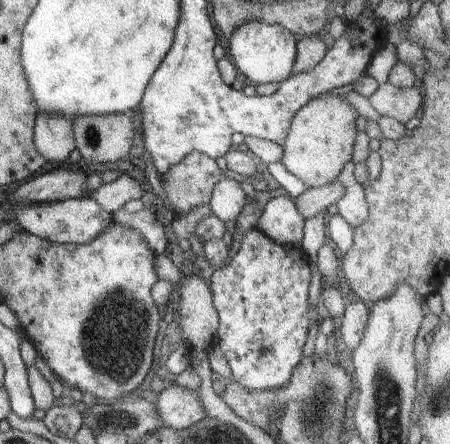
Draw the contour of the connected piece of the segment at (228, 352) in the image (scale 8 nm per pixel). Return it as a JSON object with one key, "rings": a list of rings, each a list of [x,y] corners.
{"rings":[[[257,227],[250,229],[237,242],[231,261],[210,276],[210,292],[219,316],[217,345],[230,366],[234,383],[248,390],[274,390],[289,384],[292,370],[300,364],[308,340],[310,276],[307,252],[294,246],[282,246]]]}

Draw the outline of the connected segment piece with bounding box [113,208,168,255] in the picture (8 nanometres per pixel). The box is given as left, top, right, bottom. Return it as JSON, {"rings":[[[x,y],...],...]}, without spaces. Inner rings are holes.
{"rings":[[[120,208],[118,212],[114,212],[113,222],[115,224],[126,224],[132,230],[136,230],[138,234],[142,234],[142,238],[146,240],[148,248],[155,255],[164,255],[166,248],[168,248],[162,223],[152,212],[146,209],[129,213],[123,208]]]}

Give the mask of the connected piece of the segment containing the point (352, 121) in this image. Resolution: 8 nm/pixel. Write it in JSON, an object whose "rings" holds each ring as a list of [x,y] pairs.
{"rings":[[[331,91],[327,95],[312,97],[291,120],[281,163],[308,189],[334,182],[346,163],[352,161],[354,141],[359,131],[356,127],[358,116],[344,95]]]}

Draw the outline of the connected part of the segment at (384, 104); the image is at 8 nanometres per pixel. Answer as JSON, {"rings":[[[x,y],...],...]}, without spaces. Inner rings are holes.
{"rings":[[[386,82],[369,99],[380,117],[394,118],[404,125],[421,111],[423,93],[415,86],[402,88]]]}

